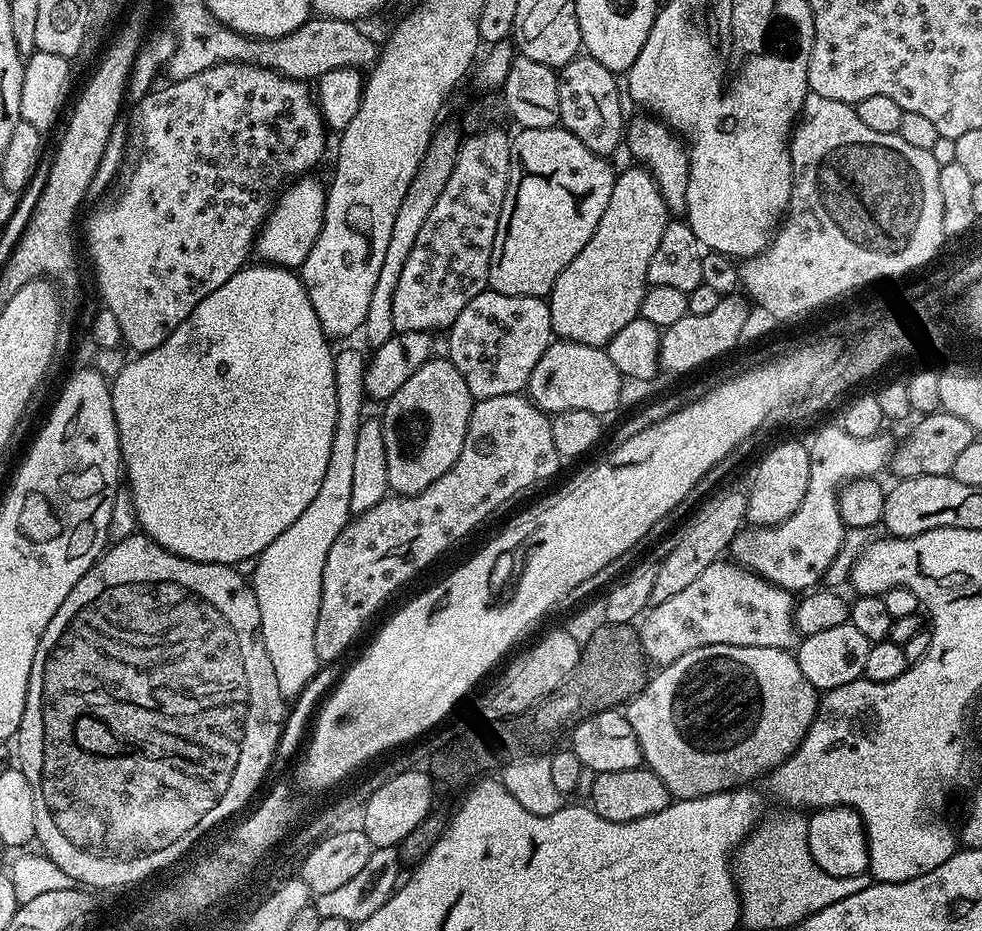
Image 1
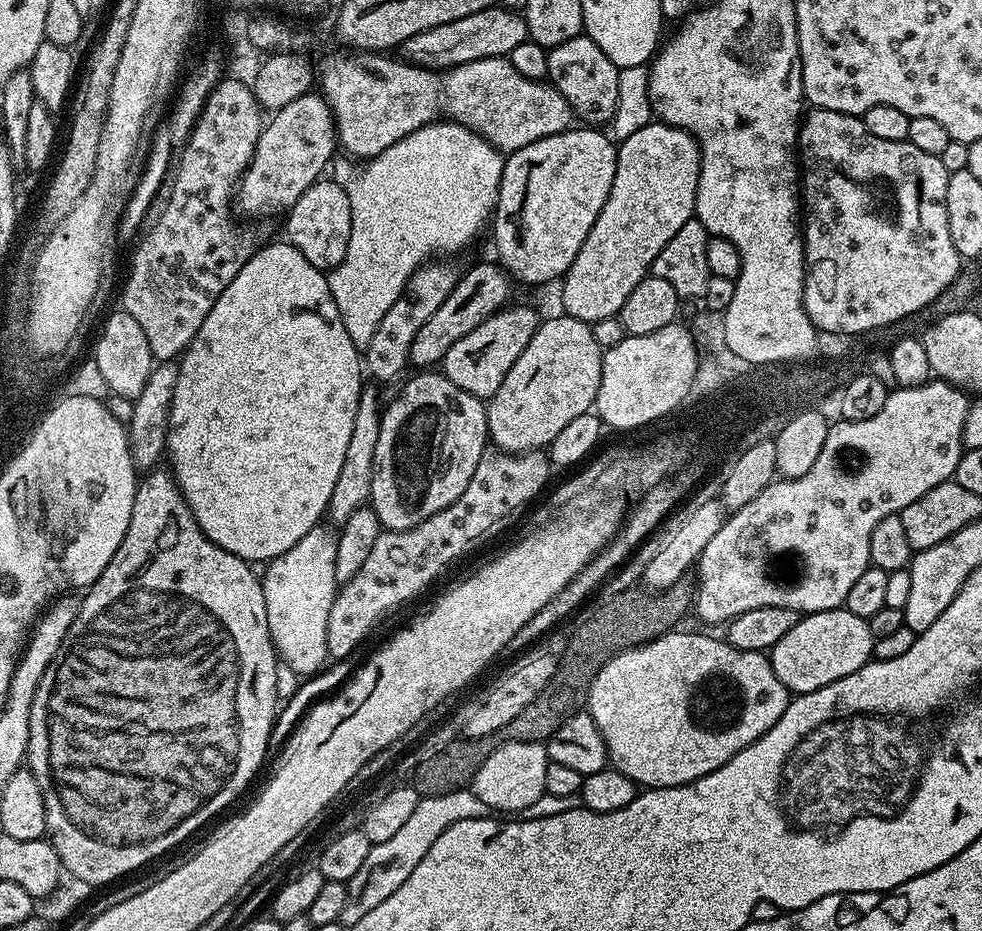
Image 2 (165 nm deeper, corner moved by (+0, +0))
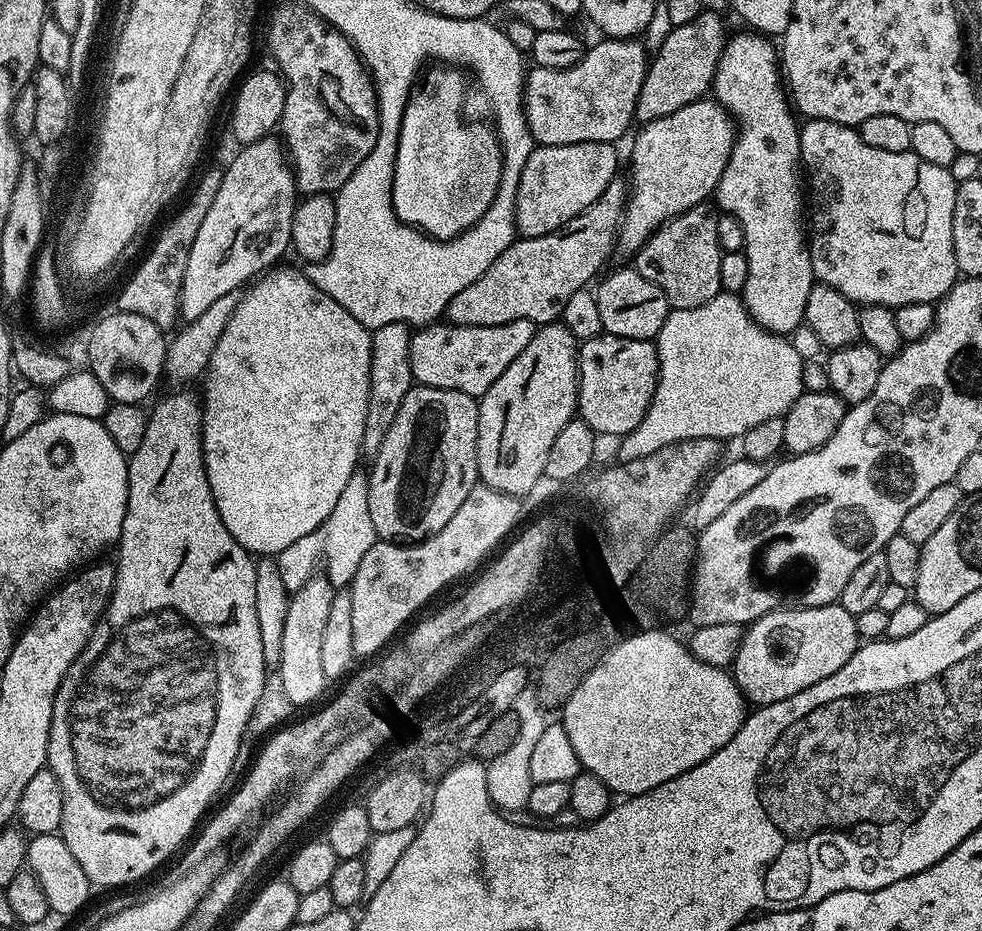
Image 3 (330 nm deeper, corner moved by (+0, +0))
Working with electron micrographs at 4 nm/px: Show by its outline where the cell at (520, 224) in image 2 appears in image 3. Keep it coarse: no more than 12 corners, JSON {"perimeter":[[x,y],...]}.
{"perimeter":[[615,143],[537,146],[517,233],[558,232],[617,179]]}

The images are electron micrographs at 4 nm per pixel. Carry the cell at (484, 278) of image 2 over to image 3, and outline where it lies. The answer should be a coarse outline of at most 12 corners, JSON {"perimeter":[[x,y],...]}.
{"perimeter":[[627,179],[506,246],[447,323],[559,321],[617,247]]}

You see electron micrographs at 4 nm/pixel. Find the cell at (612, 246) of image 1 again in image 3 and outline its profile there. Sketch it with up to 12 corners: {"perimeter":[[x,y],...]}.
{"perimeter":[[705,98],[632,144],[619,251],[715,193],[738,128]]}

